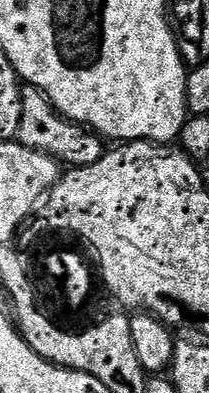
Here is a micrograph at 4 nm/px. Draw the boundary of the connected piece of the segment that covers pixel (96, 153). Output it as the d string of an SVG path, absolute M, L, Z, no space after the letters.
M27 85L22 86L20 128L16 140L24 148L32 148L36 152L46 154L66 168L96 164L96 160L103 158L108 149L101 134L95 134L89 126L68 121L65 116L55 110L40 88Z

